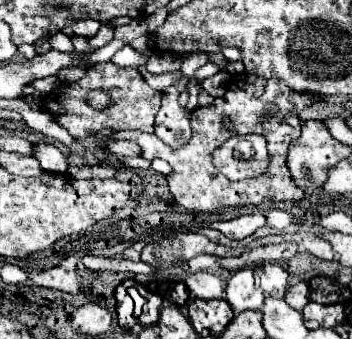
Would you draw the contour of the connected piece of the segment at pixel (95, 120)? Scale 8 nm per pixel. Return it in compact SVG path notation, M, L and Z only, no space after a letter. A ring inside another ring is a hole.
M105 62L105 64L89 66L81 80L71 82L71 84L61 84L49 96L43 96L39 100L39 104L47 112L51 112L75 140L83 140L89 134L111 132L111 130L153 132L153 122L155 122L155 114L161 106L161 98L163 98L163 94L149 88L149 84L145 82L145 78L141 76L139 70L119 68L113 62ZM87 90L105 90L105 94L111 94L111 98L115 98L115 102L111 102L111 106L107 106L107 110L95 110L95 108L87 106L87 102L83 102L83 94L87 94Z

